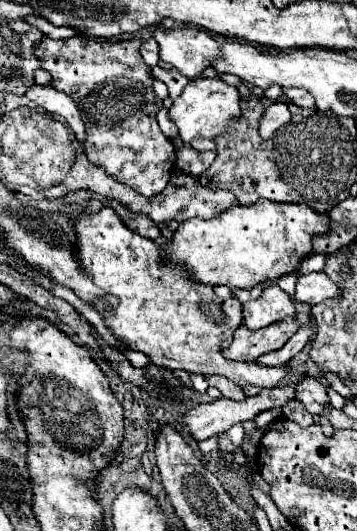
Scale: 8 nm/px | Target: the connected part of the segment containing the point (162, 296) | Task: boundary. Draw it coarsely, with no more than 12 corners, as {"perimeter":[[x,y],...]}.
{"perimeter":[[73,204],[75,262],[109,332],[157,366],[277,386],[221,354],[239,300],[161,266],[113,208]]}

